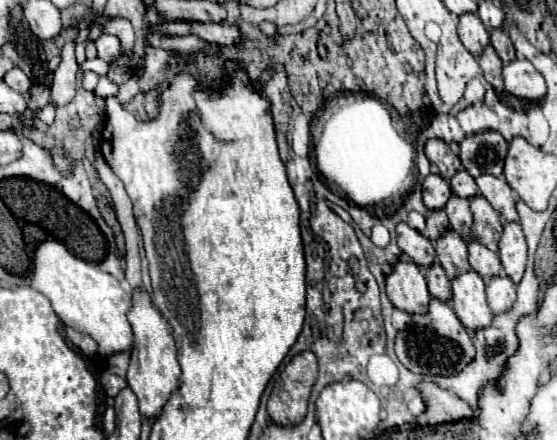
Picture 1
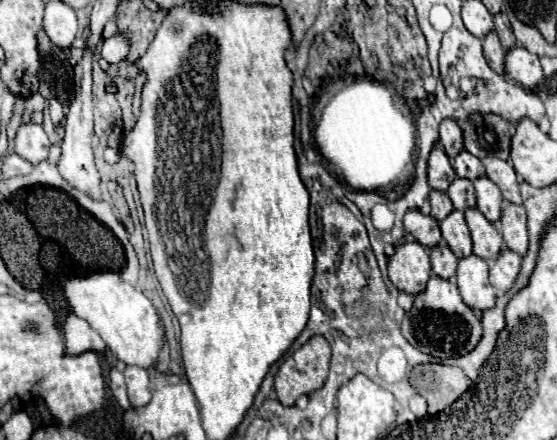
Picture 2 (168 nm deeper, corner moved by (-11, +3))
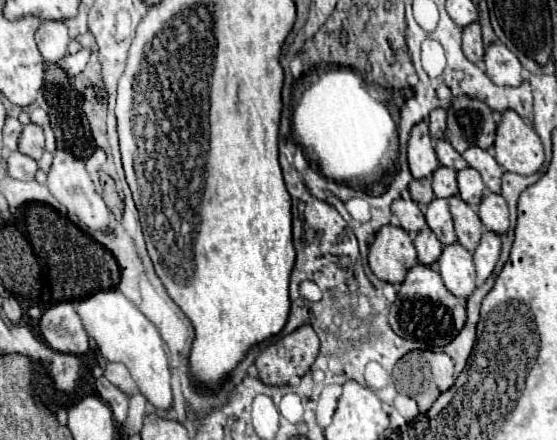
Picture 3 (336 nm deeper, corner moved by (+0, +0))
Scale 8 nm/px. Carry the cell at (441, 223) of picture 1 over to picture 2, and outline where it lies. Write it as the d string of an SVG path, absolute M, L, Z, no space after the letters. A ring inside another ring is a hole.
M432 191L432 193L430 193L430 205L432 205L432 213L430 213L430 215L432 215L436 221L446 219L446 217L454 211L452 201L448 199L448 195L446 195L446 193L440 193L440 191Z

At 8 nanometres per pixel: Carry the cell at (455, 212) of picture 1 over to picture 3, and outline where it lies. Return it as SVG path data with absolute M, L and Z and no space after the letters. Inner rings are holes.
M439 166L433 176L431 176L431 184L433 184L433 192L437 198L449 198L453 194L457 194L457 170L447 168L447 166Z

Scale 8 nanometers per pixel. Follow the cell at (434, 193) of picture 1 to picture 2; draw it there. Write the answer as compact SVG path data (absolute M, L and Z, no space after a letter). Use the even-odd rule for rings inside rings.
M434 147L428 159L428 185L436 191L448 191L450 183L456 179L456 173L450 165L450 159L444 155L442 147Z

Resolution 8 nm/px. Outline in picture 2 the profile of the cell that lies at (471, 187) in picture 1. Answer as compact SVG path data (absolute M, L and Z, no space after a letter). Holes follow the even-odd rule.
M462 151L456 159L454 159L454 171L458 177L464 177L464 179L470 179L470 181L476 181L480 177L484 177L484 165L480 159L476 159L474 155L470 155L468 151Z

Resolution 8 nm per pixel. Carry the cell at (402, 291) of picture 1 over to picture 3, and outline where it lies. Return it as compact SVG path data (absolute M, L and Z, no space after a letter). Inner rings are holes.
M399 226L379 228L373 244L369 244L369 268L377 278L391 284L401 284L409 266L417 262L417 252L411 236Z

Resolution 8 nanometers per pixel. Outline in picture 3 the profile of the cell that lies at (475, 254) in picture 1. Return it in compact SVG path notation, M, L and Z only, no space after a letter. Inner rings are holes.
M451 196L449 206L451 206L453 222L455 222L457 240L461 242L461 246L473 252L473 246L477 246L477 238L481 238L481 230L485 230L483 222L479 220L477 212L459 196Z

